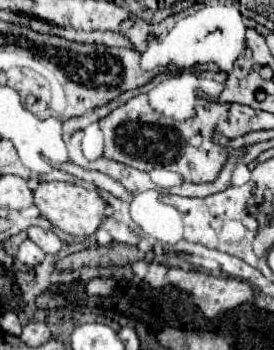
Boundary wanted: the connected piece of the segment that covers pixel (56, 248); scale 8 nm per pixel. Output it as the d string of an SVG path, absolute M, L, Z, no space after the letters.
M30 226L26 232L28 232L28 238L34 244L38 244L46 254L58 254L60 252L62 242L60 242L60 238L52 230L44 230L44 228L38 228L38 226Z

